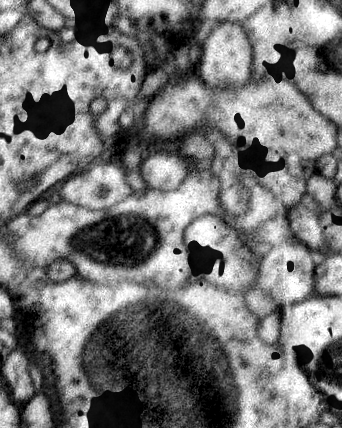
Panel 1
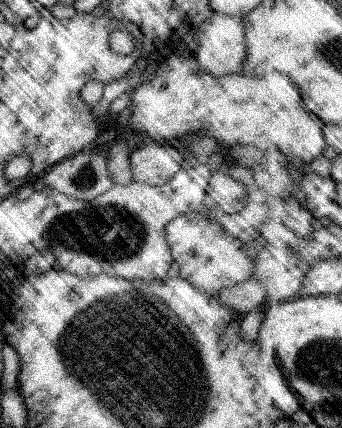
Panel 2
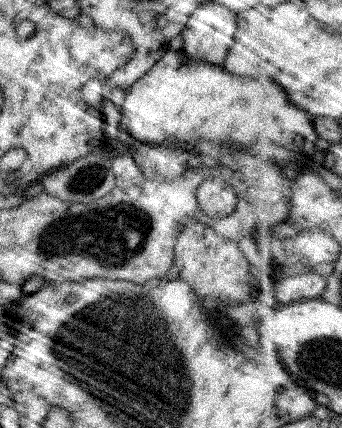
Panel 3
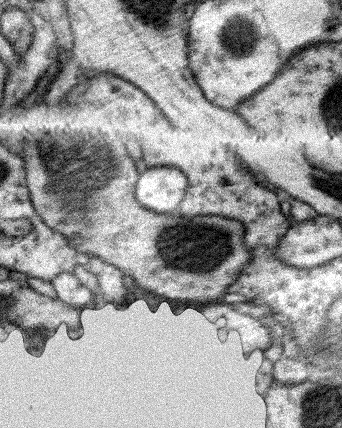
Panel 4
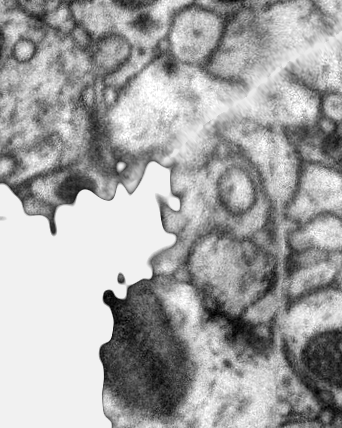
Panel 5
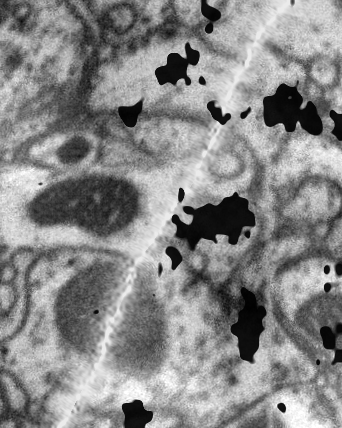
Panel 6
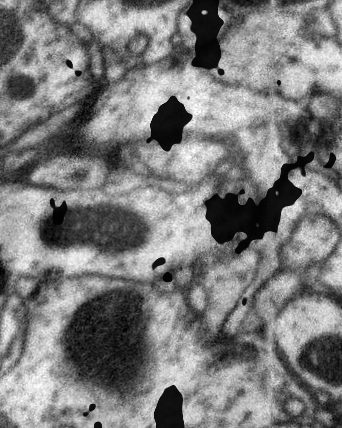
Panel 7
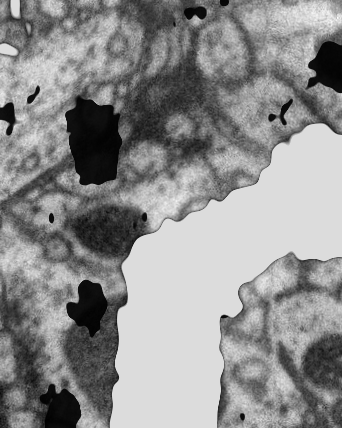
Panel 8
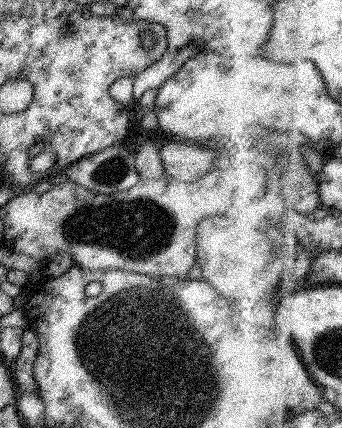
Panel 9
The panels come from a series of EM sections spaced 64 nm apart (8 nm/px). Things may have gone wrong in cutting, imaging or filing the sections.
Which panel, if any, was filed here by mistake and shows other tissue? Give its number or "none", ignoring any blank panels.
4

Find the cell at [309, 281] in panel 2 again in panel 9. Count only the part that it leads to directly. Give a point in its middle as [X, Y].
[330, 268]

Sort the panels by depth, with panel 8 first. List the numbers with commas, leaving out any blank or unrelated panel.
8, 1, 2, 9, 3, 5, 6, 7

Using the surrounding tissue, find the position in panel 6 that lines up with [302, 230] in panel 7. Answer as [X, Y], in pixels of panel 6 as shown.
[305, 193]

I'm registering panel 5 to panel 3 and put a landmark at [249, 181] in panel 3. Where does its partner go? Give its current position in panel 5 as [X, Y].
[266, 168]

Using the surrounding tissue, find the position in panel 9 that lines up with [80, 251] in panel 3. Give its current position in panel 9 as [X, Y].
[101, 242]

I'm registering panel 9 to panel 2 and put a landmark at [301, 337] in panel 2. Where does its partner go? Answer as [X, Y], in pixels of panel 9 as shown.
[316, 327]

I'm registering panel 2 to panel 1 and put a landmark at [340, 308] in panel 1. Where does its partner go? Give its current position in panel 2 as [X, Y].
[330, 307]

